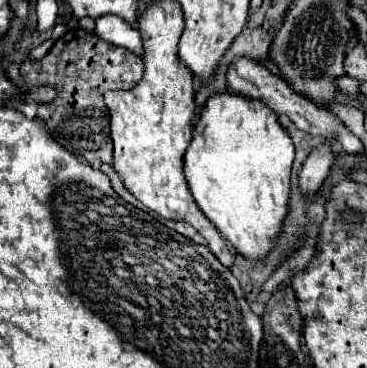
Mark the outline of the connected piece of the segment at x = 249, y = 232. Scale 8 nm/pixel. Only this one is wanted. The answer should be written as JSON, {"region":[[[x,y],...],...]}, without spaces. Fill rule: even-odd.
{"region":[[[231,91],[217,93],[205,103],[193,141],[185,153],[185,179],[205,217],[233,245],[233,249],[247,259],[265,259],[279,245],[283,221],[289,213],[293,151],[293,141],[279,125],[277,115],[263,103],[233,95]]]}

